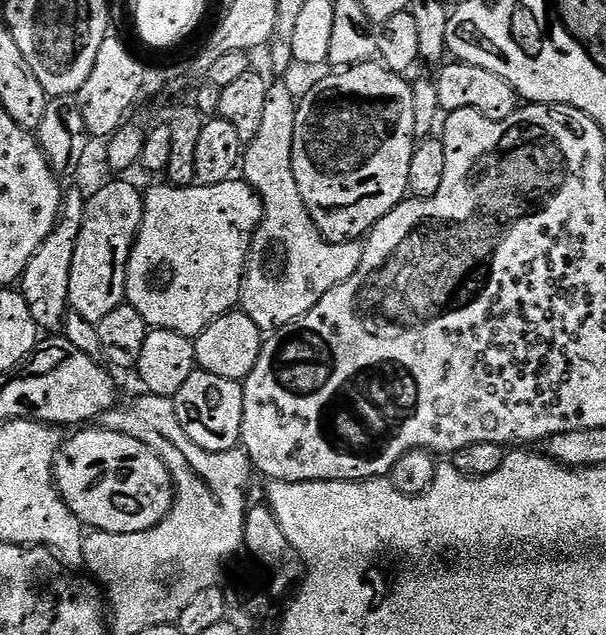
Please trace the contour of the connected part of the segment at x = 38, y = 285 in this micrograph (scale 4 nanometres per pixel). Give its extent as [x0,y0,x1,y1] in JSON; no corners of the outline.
[20,188,86,330]

